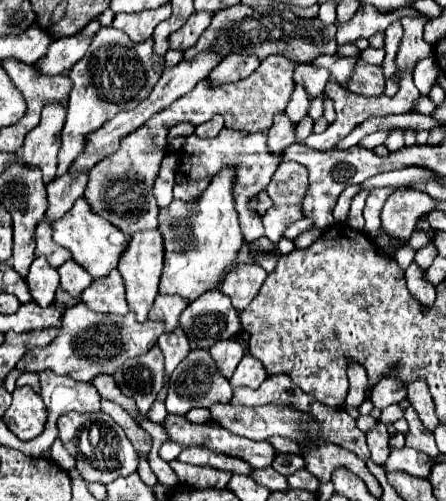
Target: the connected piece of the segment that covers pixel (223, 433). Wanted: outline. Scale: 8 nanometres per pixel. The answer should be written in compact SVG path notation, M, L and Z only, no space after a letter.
M168 415L162 423L166 427L166 433L168 433L168 441L174 441L178 443L180 447L206 447L214 453L220 453L220 455L230 455L230 457L238 457L242 461L246 461L250 467L254 469L264 469L268 465L272 465L274 461L274 447L268 443L268 441L250 441L246 437L238 437L238 435L232 435L228 433L226 429L222 427L212 427L212 425L196 425L196 423L190 423L186 417L182 415Z

